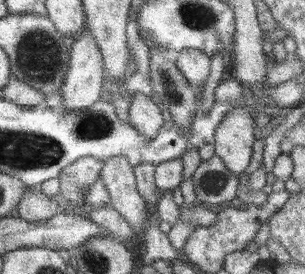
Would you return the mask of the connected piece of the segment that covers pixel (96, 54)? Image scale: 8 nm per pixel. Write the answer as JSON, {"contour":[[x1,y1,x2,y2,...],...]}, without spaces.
{"contour":[[85,28,72,41,72,44,69,44,69,47,69,68,58,94,62,97,63,107,70,112,79,112,101,100,102,90,104,90,104,61,94,37]]}

